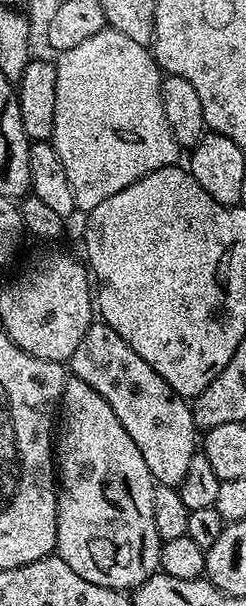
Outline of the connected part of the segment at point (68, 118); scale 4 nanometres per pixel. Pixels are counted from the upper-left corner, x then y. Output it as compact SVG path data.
M104 27L97 35L77 43L77 47L58 54L55 70L57 111L50 142L61 159L61 167L65 167L76 210L90 211L97 203L105 203L109 195L137 183L137 179L180 160L181 147L173 139L173 131L169 131L161 103L161 70L148 46L133 43L129 35Z

